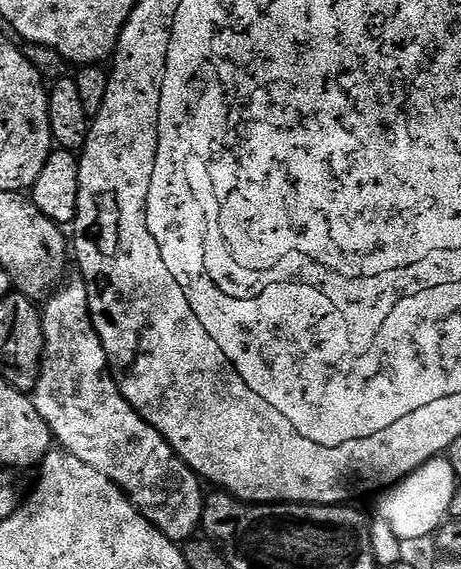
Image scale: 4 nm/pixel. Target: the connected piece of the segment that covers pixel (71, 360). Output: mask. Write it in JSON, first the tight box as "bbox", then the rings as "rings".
{"bbox":[33,276,205,544],"rings":[[[79,276],[69,282],[60,285],[46,299],[41,310],[44,360],[33,391],[37,412],[41,412],[45,424],[49,424],[54,441],[62,444],[68,454],[77,456],[77,460],[89,464],[89,468],[97,468],[97,472],[101,472],[110,482],[120,487],[134,506],[166,538],[176,544],[186,543],[201,530],[205,503],[204,483],[194,470],[184,464],[175,449],[163,439],[161,432],[149,425],[143,415],[138,414],[129,404],[127,397],[119,391],[119,384],[109,369],[103,341],[101,336],[97,336],[91,319],[86,285]]]}

